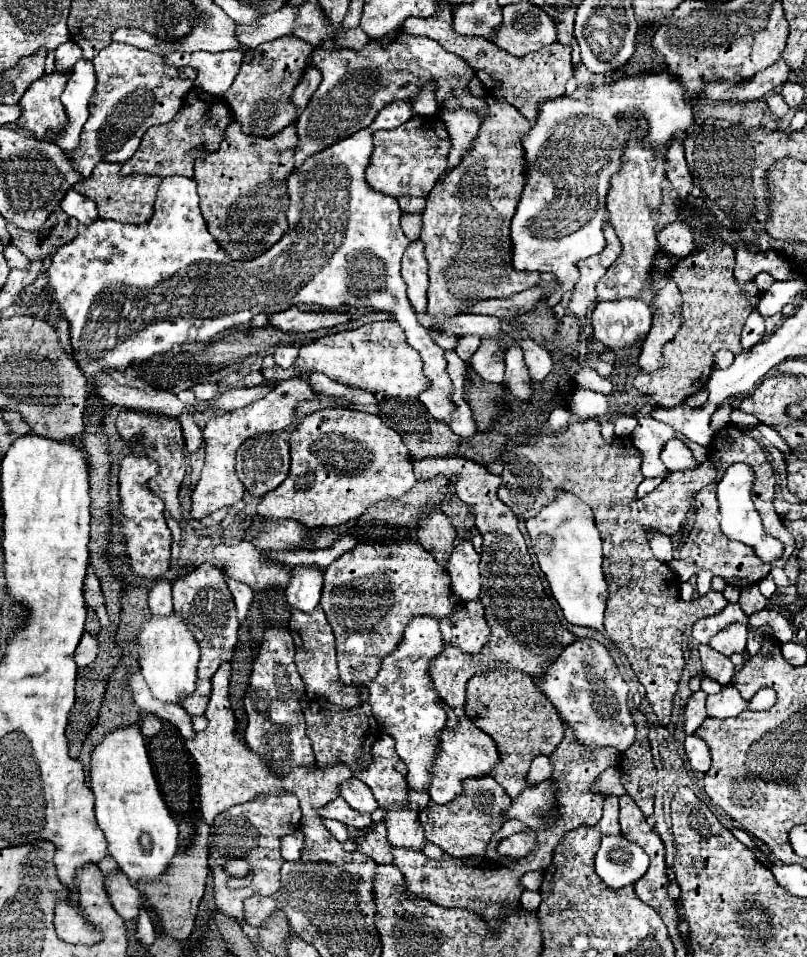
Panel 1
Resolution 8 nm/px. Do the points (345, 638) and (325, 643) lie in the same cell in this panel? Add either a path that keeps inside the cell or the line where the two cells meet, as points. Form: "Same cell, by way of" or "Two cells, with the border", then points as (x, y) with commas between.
Two cells, with the border (320, 606), (322, 606), (328, 618), (328, 623), (332, 626), (336, 637), (337, 666), (340, 681), (345, 684), (359, 686)

